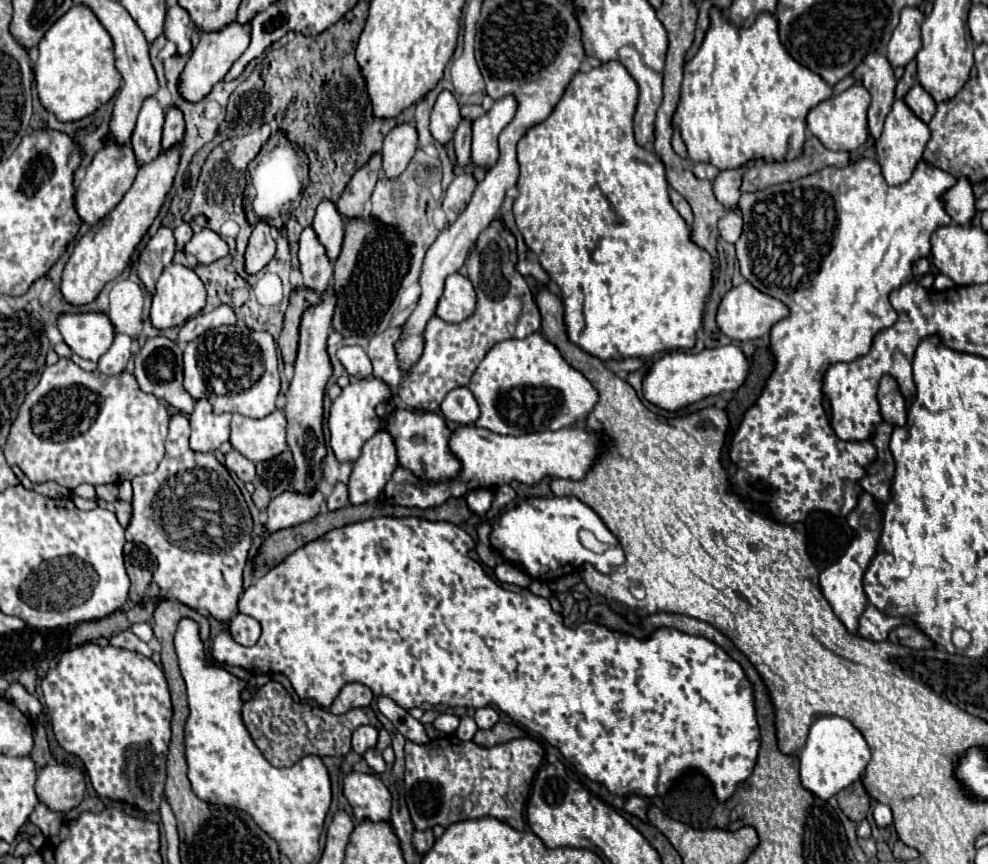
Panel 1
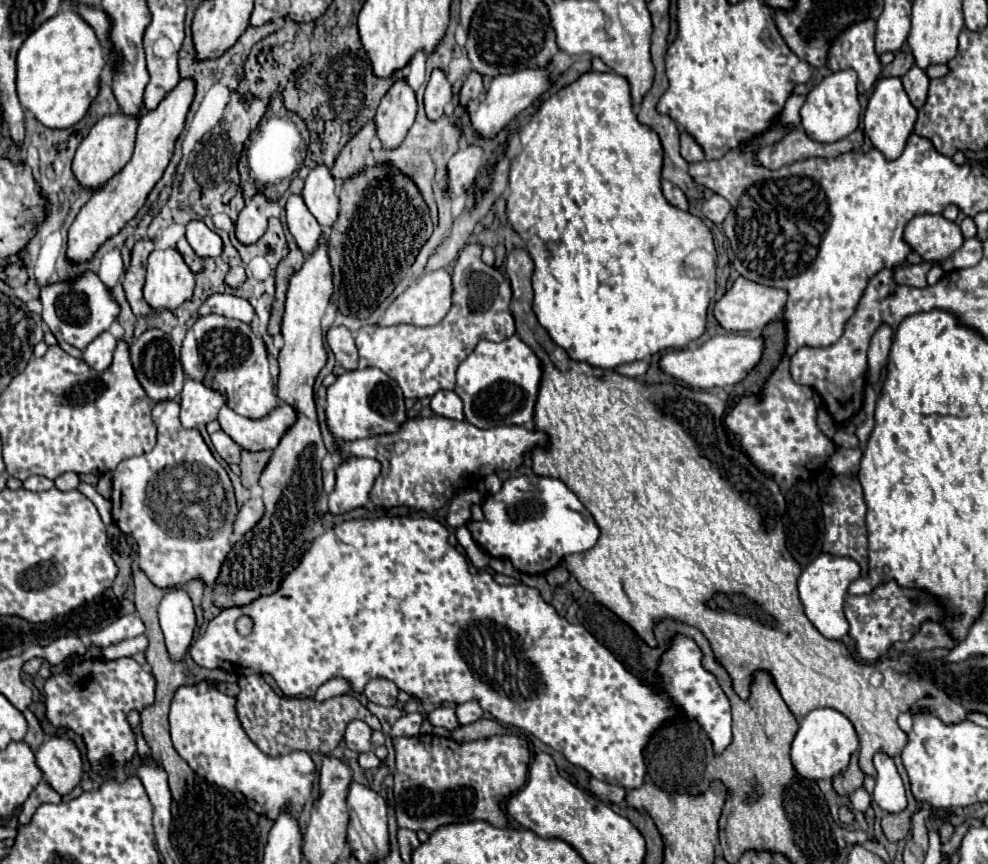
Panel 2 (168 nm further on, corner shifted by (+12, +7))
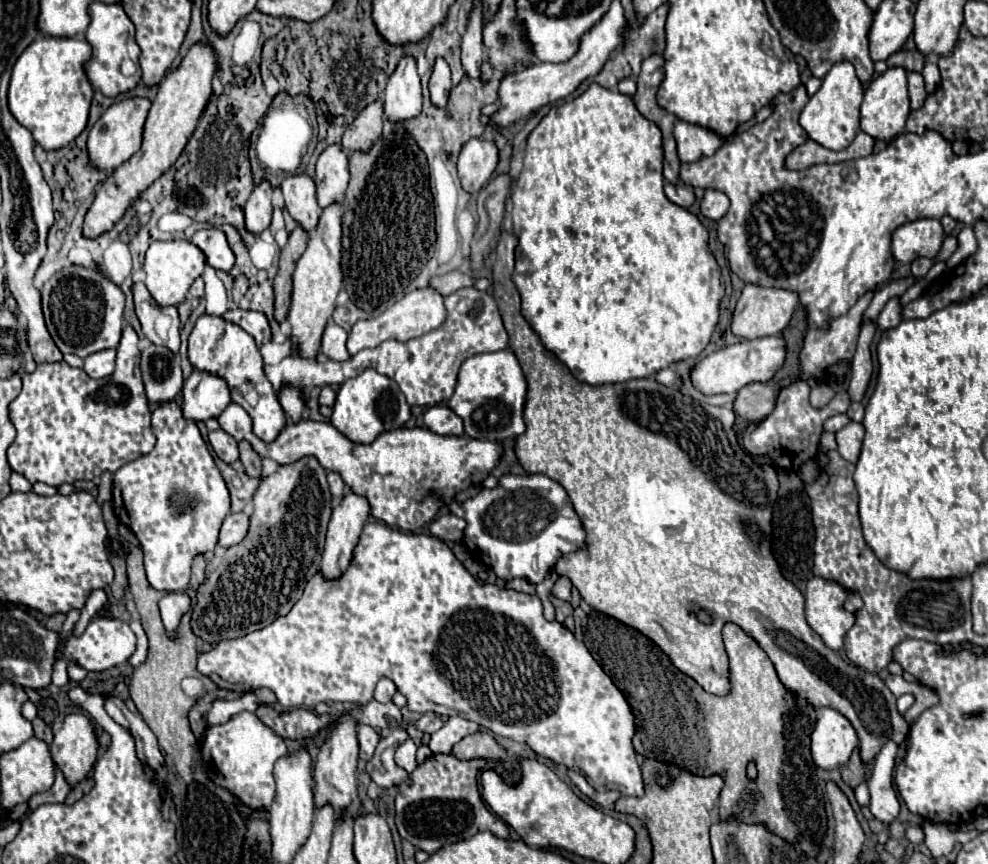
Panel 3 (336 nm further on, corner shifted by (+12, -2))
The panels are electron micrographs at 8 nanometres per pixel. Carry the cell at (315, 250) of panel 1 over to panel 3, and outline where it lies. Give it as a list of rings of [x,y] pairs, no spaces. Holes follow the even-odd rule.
[[[290,175],[282,181],[282,195],[286,209],[292,219],[306,231],[314,231],[320,217],[320,207],[316,205],[316,185],[308,175]]]

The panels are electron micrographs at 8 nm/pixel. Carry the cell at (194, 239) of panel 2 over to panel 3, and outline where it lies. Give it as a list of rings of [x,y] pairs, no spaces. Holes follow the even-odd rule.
[[[202,229],[202,231],[196,231],[190,239],[192,245],[196,245],[204,257],[206,257],[206,263],[214,269],[222,269],[222,271],[230,271],[232,265],[234,265],[234,253],[224,237],[222,231],[218,229]]]

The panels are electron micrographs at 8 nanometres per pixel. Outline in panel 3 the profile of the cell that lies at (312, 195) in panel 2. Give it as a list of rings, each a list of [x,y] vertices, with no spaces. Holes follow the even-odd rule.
[[[340,145],[326,147],[318,157],[314,173],[316,199],[320,209],[326,209],[328,205],[340,203],[344,199],[348,177],[348,155]]]

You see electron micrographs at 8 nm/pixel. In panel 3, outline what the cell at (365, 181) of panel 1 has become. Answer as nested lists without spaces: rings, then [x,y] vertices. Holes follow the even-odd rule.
[[[382,103],[368,105],[368,109],[360,111],[356,121],[346,129],[342,137],[342,149],[346,153],[362,151],[368,153],[372,143],[380,139],[382,133]]]

